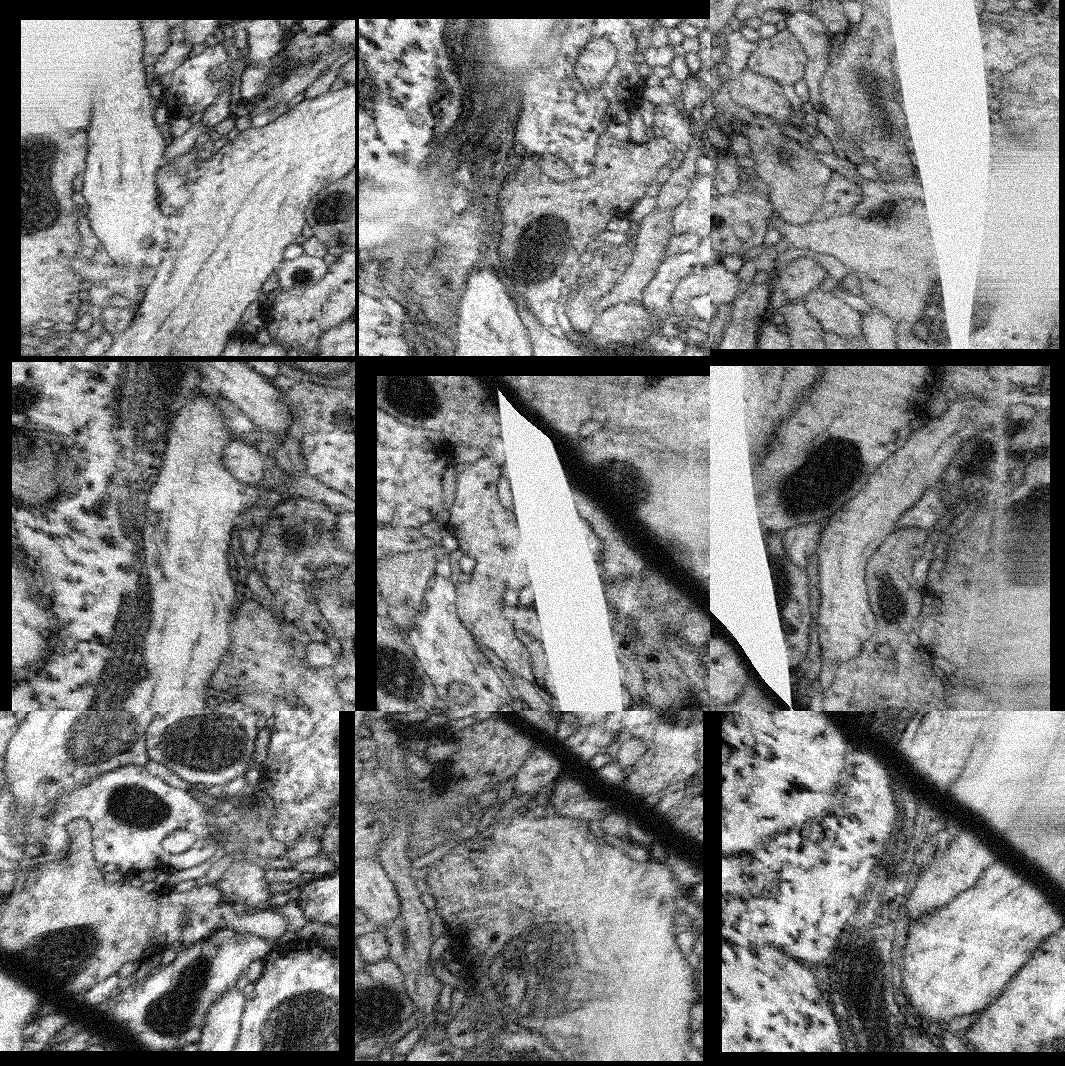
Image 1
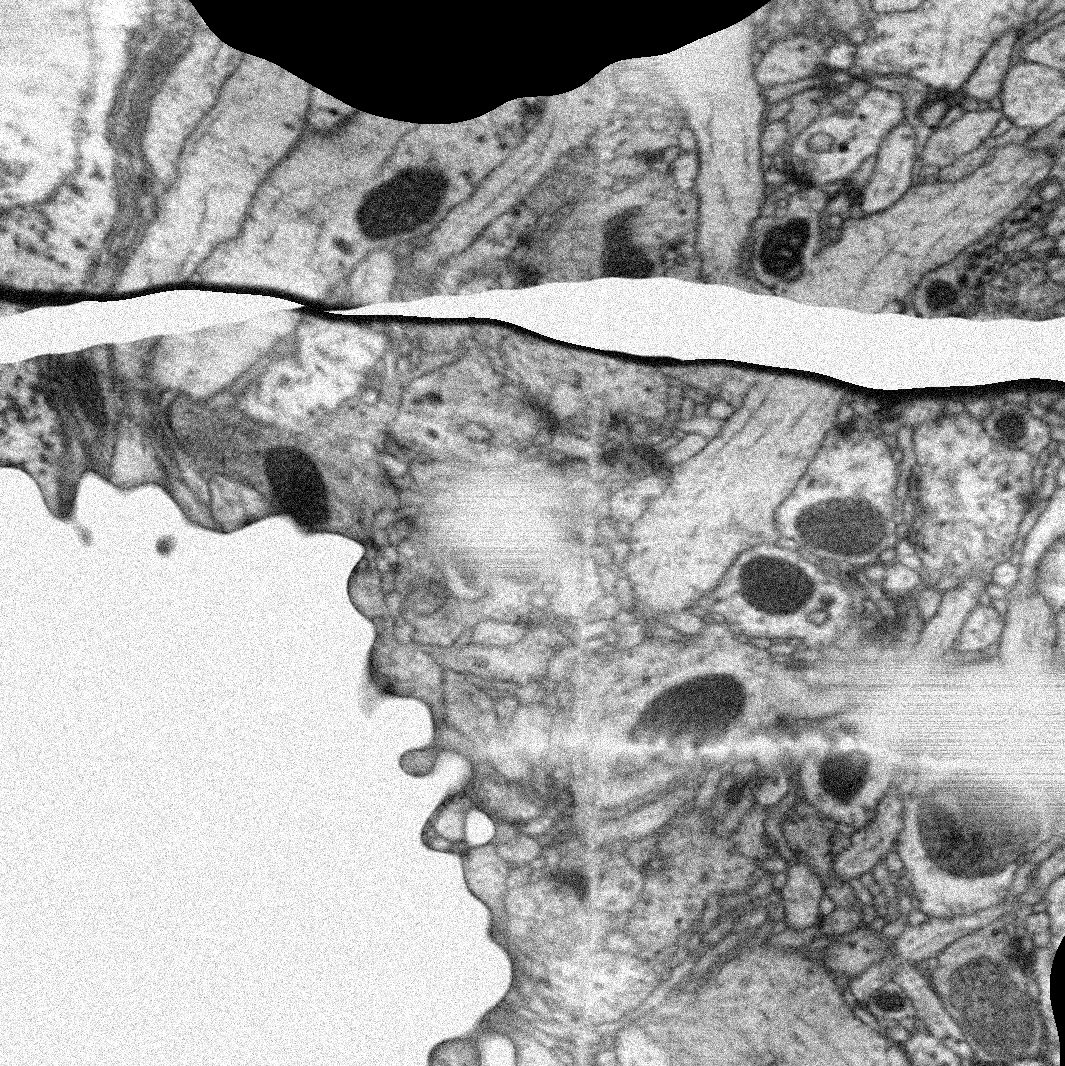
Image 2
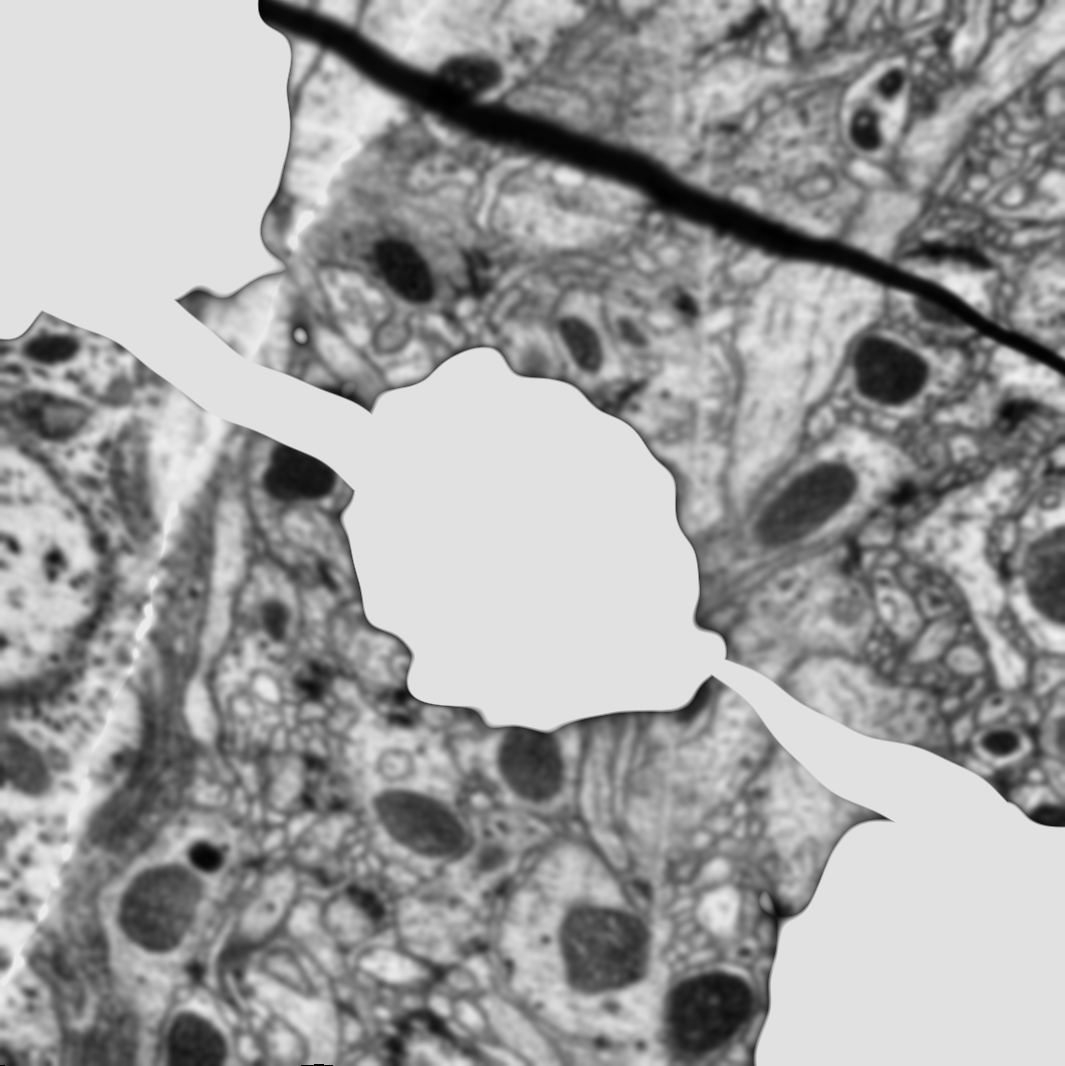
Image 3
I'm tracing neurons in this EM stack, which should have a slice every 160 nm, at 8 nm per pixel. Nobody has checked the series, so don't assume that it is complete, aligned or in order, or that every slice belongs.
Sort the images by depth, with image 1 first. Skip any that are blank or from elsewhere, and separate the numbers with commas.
1, 2, 3

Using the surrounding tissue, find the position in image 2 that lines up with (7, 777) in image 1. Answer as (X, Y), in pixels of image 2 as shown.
(646, 540)

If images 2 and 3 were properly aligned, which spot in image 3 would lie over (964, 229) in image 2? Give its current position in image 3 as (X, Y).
(1055, 52)

